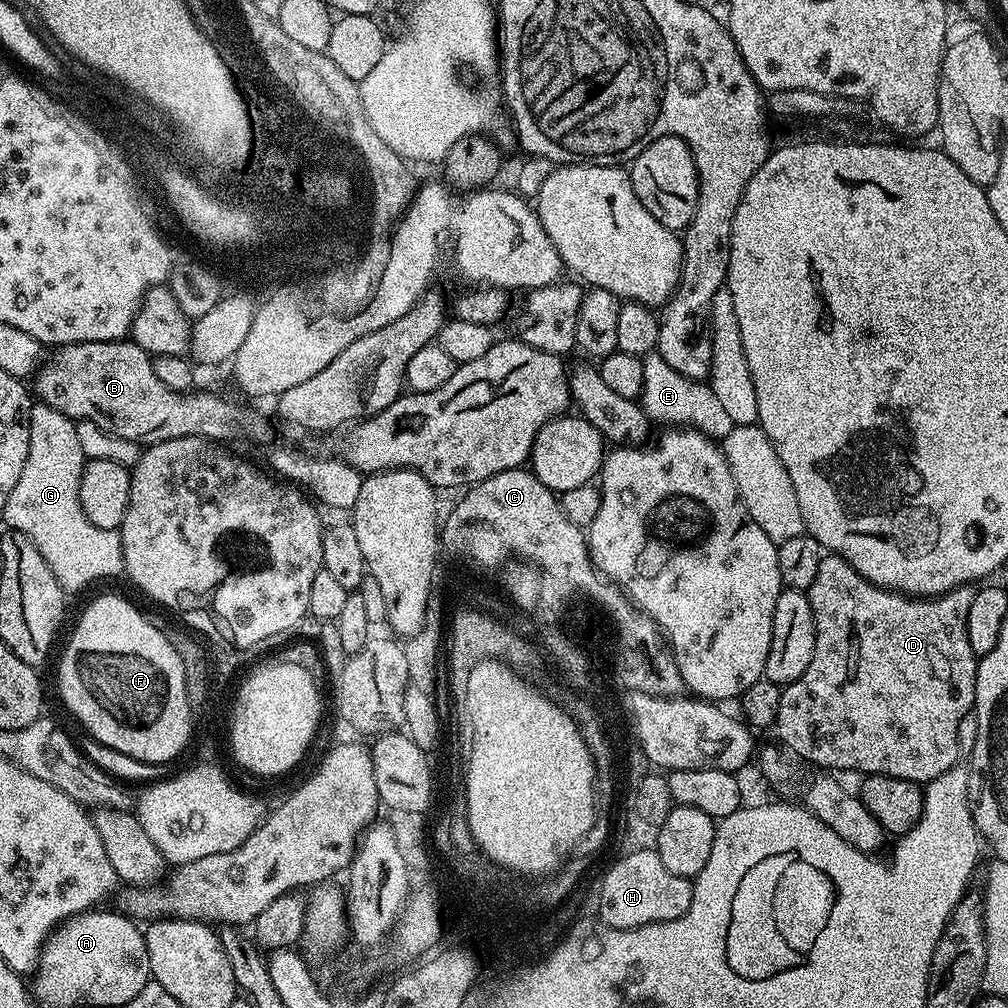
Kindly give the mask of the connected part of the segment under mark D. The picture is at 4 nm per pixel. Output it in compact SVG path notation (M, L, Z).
M826 554L818 566L818 575L814 577L814 582L808 587L807 593L816 623L814 658L810 658L810 666L806 666L804 673L794 683L783 685L782 702L778 702L778 718L774 725L774 732L780 735L779 743L791 755L809 765L817 764L820 767L817 769L820 770L835 770L837 773L860 772L859 774L869 776L893 776L921 786L928 785L932 779L955 767L961 759L959 756L962 751L959 742L959 723L973 711L976 702L978 657L974 650L970 650L970 638L966 634L966 618L970 614L970 605L974 602L977 589L972 584L964 584L961 588L951 588L949 592L943 592L941 596L917 598L890 588L880 588L877 584L862 578L862 574L858 574L858 570L854 570L854 566L850 566L850 562L846 562L841 556Z

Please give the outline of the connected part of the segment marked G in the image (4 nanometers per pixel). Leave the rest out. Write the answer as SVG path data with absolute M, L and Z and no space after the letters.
M43 402L33 403L30 410L30 450L26 466L2 516L13 532L26 534L46 558L54 578L65 593L80 592L95 580L124 572L124 543L117 530L102 530L90 522L80 501L80 483L86 459L78 442L77 421L65 412L59 412Z

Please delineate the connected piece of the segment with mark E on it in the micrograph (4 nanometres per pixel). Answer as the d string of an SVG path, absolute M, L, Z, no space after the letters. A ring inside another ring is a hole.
M658 352L643 357L643 390L638 400L651 421L666 422L670 426L691 427L715 440L722 440L733 428L733 423L722 402L704 382L686 378L667 366Z

